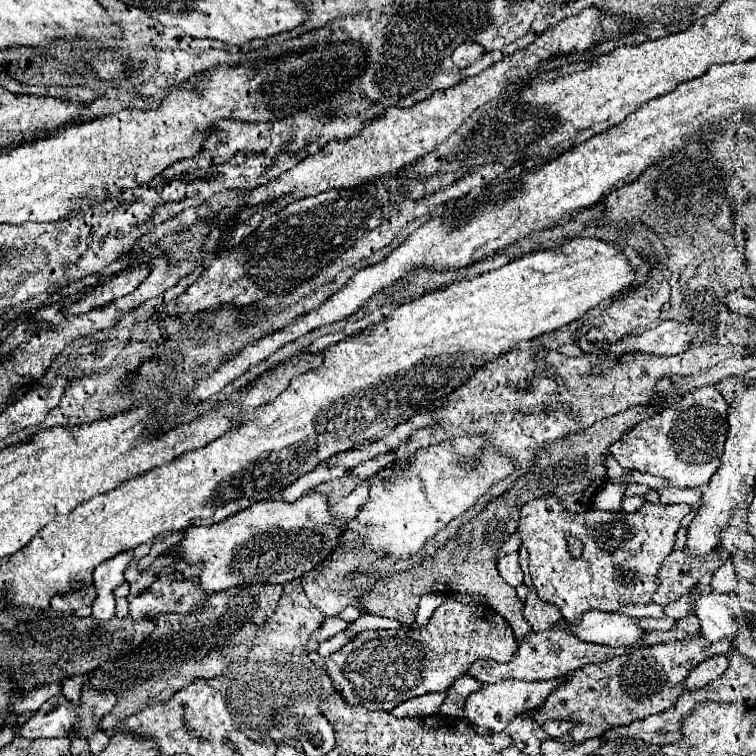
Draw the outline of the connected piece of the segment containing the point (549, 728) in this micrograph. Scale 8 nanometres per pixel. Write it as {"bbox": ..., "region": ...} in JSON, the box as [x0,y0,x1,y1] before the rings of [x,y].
{"bbox":[541,719,575,739],"region":[[[547,719],[543,721],[541,729],[553,739],[561,739],[563,735],[571,735],[571,731],[575,729],[575,723],[569,719]]]}

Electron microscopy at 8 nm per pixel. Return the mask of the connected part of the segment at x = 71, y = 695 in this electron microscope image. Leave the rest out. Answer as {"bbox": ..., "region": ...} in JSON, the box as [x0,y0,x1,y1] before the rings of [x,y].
{"bbox":[61,677,82,704],"region":[[[74,677],[66,678],[61,685],[63,694],[72,702],[79,704],[82,684]]]}

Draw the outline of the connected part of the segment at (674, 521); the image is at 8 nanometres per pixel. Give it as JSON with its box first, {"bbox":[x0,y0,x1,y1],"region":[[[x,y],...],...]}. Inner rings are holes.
{"bbox":[517,495,689,621],"region":[[[551,495],[537,501],[533,499],[523,505],[519,513],[517,533],[521,545],[529,551],[529,571],[537,594],[543,601],[557,605],[567,621],[575,621],[579,615],[591,609],[617,611],[625,605],[649,605],[651,591],[655,591],[655,575],[659,571],[659,563],[673,551],[675,533],[681,527],[681,519],[689,511],[689,505],[647,503],[635,513],[609,513],[599,509],[591,509],[587,513],[569,513],[563,511],[561,499]],[[569,537],[575,537],[583,543],[581,557],[572,557],[567,545]]]}

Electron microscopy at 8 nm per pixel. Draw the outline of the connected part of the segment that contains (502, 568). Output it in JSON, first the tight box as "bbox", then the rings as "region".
{"bbox":[497,553,523,587],"region":[[[511,553],[511,555],[503,557],[497,563],[497,569],[499,569],[499,575],[505,579],[505,583],[509,583],[513,587],[523,583],[523,571],[519,567],[519,555],[517,553]]]}

